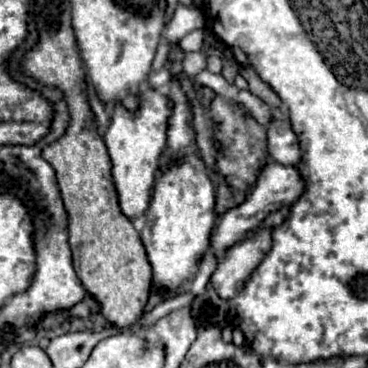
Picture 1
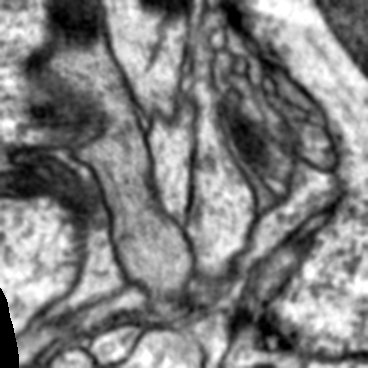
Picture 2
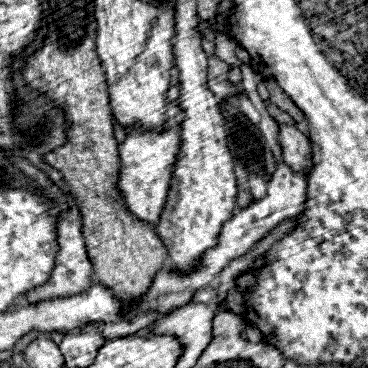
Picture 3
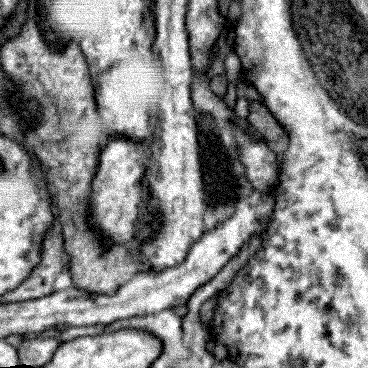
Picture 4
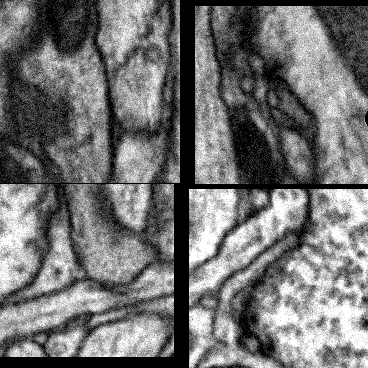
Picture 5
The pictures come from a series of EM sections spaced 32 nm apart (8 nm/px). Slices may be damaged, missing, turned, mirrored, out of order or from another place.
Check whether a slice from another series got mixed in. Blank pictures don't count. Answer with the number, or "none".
none

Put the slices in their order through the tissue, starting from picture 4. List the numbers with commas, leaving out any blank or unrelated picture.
4, 5, 3, 2, 1

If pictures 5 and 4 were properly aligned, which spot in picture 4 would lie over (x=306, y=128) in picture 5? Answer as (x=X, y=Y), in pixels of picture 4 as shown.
(x=276, y=141)

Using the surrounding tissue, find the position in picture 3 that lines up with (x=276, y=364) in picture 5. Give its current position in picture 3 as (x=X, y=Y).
(x=279, y=352)

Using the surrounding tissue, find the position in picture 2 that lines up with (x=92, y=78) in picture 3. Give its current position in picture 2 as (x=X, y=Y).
(x=111, y=77)

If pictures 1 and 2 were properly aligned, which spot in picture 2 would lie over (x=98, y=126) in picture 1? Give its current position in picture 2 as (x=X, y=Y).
(x=138, y=127)

